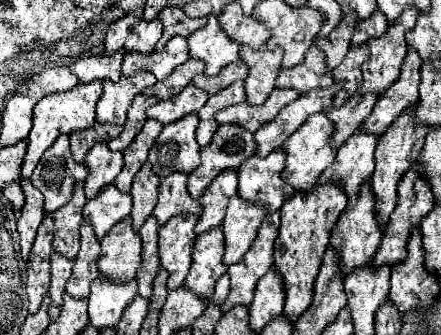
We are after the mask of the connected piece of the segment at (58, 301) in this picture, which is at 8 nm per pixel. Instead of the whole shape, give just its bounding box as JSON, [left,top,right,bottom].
[49,253,73,319]

